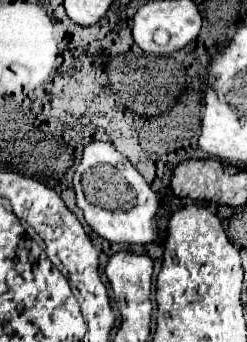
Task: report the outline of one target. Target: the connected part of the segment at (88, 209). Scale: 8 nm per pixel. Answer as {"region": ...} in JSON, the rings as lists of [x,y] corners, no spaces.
{"region":[[[92,142],[84,146],[82,162],[74,174],[76,204],[82,208],[82,214],[88,226],[108,240],[110,244],[136,248],[148,246],[160,238],[156,216],[160,208],[160,196],[150,188],[150,184],[138,174],[130,160],[126,160],[112,144]]]}

